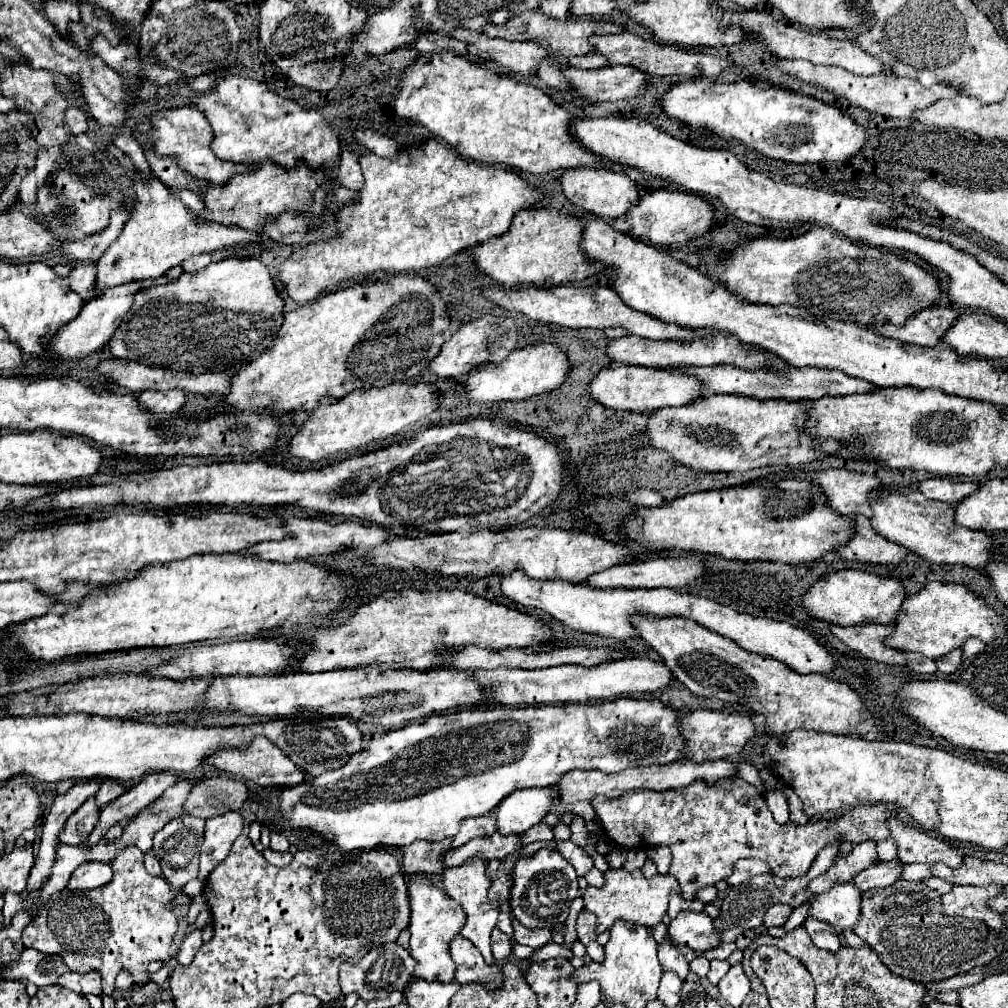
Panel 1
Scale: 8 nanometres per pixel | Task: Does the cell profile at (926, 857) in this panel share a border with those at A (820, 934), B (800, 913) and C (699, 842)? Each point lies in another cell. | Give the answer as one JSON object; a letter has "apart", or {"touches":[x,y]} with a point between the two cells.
{"A":"apart","B":"apart","C":{"touches":[887,828]}}

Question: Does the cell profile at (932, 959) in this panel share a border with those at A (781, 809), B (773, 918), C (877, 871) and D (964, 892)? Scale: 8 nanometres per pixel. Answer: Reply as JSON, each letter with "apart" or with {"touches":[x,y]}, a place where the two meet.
{"A":"apart","B":"apart","C":{"touches":[881,887]},"D":{"touches":[964,917]}}

